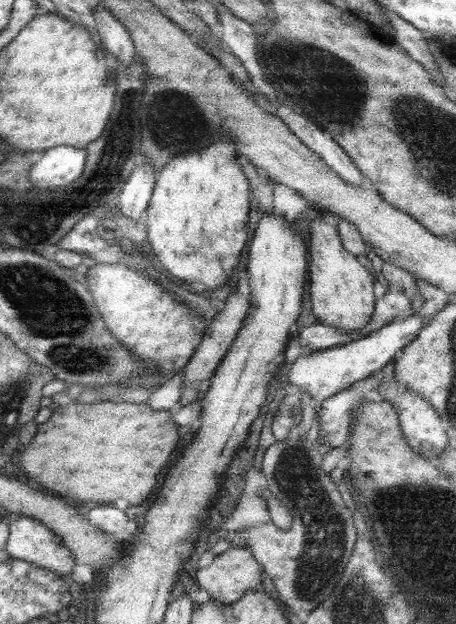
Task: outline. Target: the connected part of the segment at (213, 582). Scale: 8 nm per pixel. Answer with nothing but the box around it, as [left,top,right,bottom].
[195,546,262,605]

